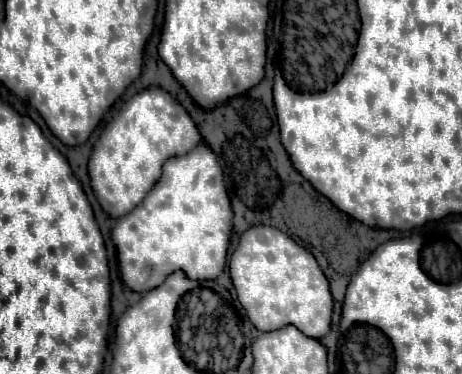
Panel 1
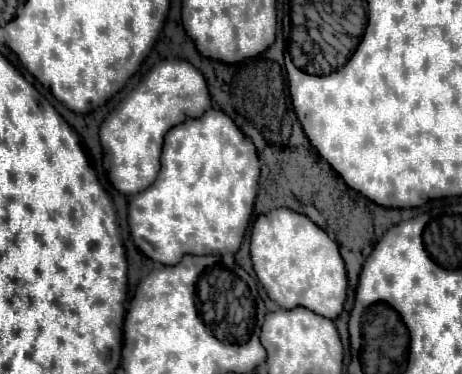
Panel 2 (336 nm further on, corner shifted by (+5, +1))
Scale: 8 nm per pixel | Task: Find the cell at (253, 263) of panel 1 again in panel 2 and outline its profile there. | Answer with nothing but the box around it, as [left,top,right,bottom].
[250,208,348,320]

